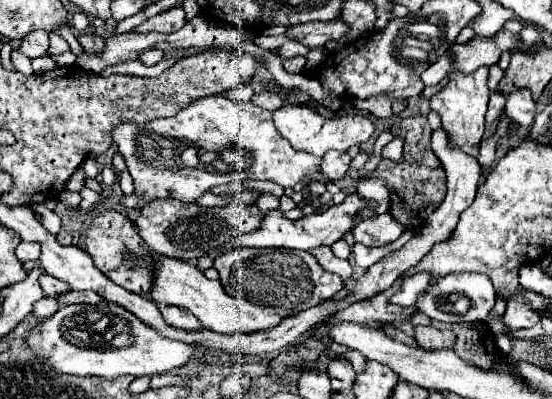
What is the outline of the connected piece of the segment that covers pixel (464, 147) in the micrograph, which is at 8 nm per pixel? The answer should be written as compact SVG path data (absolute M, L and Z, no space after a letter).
M488 66L478 68L474 74L452 74L450 82L430 100L430 108L442 120L442 130L448 136L448 144L474 158L478 158L478 148L484 136L484 116L490 98L486 80L488 80Z

